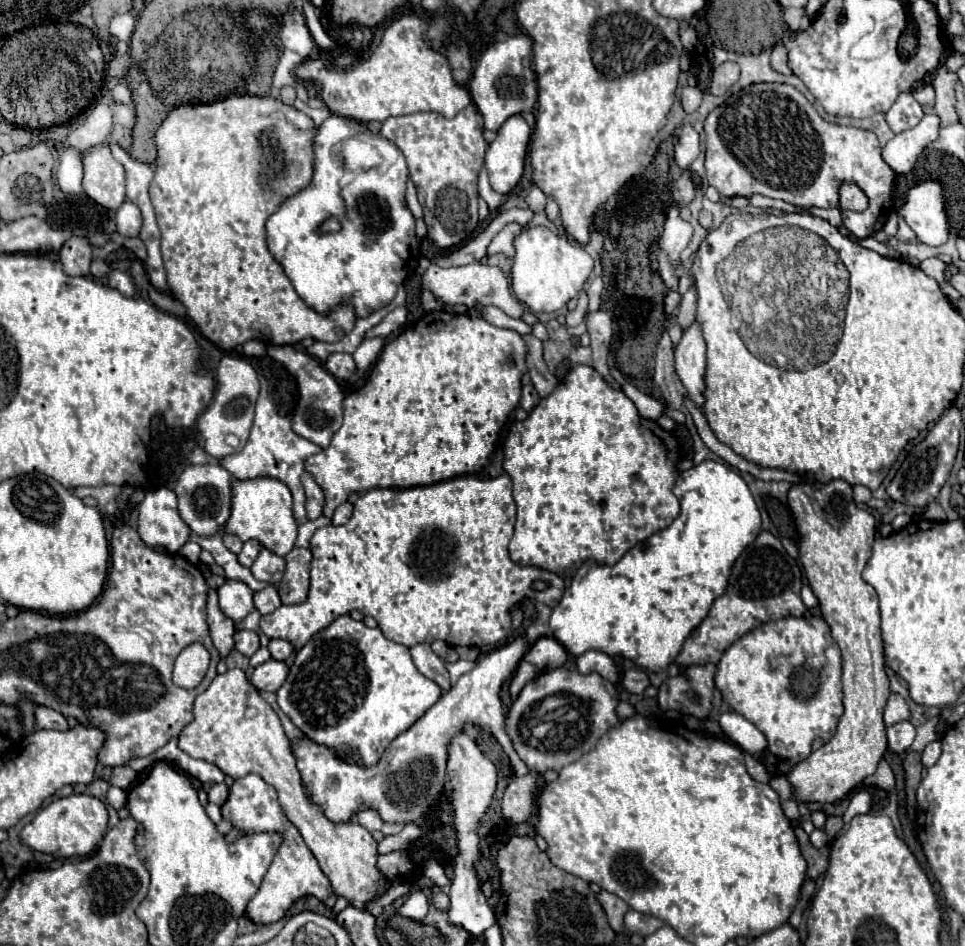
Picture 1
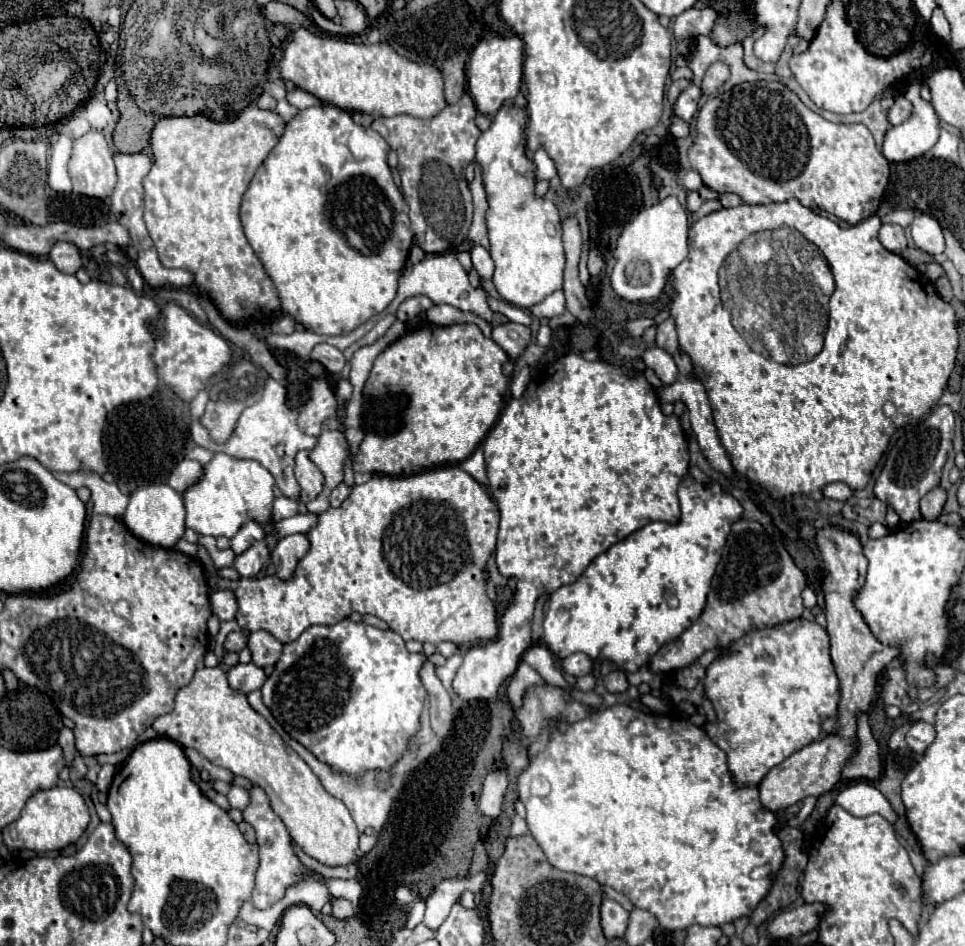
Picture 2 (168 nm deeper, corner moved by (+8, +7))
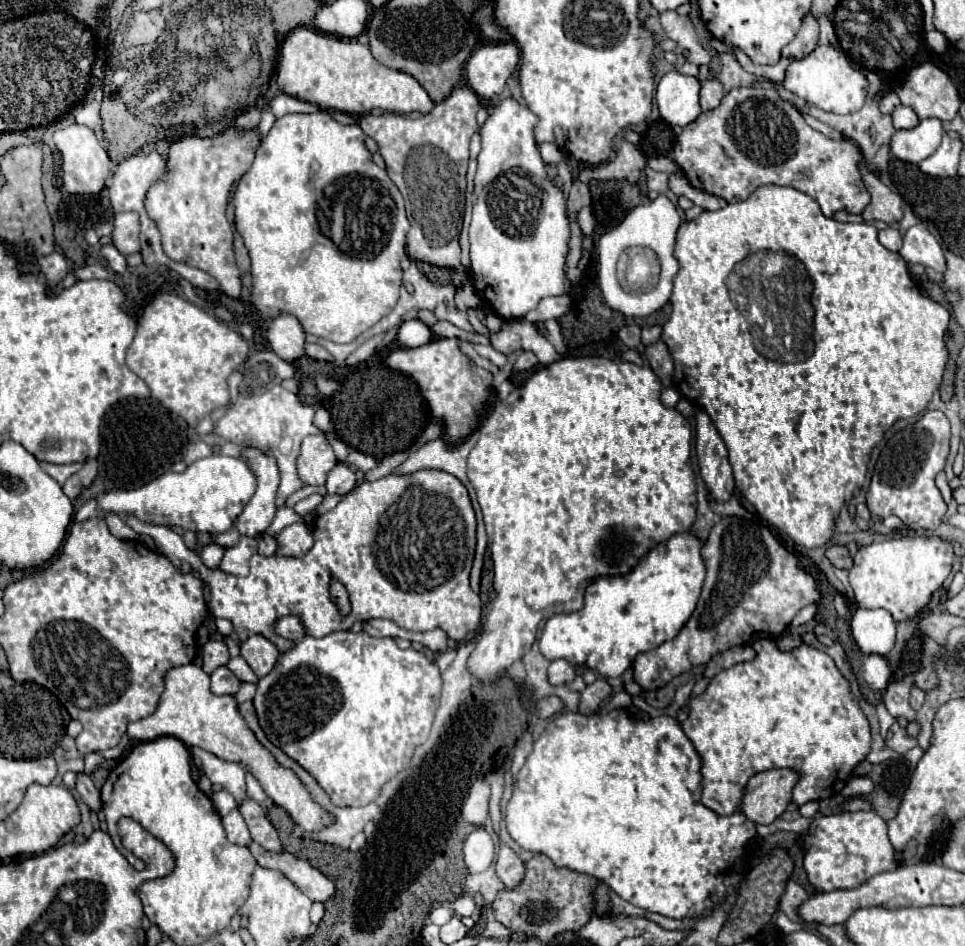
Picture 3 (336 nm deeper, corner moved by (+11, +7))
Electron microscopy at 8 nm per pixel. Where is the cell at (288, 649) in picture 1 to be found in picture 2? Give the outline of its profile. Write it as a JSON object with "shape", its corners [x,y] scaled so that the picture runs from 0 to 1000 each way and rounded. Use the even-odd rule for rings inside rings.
{"shape":[[[268,666],[256,670],[256,685],[260,687],[262,702],[268,706],[277,706],[289,698],[289,689],[293,687],[293,681],[289,681],[289,677],[285,677],[279,668]]]}

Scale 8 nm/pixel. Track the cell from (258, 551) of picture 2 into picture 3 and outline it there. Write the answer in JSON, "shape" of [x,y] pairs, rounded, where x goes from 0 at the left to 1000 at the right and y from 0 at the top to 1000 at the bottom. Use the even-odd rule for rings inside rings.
{"shape":[[[251,567],[249,573],[240,579],[234,579],[232,590],[228,594],[228,603],[240,609],[257,609],[259,605],[259,590],[267,584],[267,573],[263,569]]]}

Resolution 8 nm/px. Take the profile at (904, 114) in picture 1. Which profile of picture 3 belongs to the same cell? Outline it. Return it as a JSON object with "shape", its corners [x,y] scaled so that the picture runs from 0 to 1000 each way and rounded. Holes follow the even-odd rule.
{"shape":[[[928,112],[926,118],[924,118],[924,127],[926,127],[926,135],[933,137],[933,135],[947,135],[951,131],[951,123],[945,114],[941,112]]]}

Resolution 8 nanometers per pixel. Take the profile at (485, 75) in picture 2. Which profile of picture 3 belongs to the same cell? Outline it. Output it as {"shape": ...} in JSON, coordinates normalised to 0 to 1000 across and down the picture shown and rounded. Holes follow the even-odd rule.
{"shape":[[[533,44],[502,47],[483,66],[485,89],[499,106],[516,101],[539,63],[539,51]]]}

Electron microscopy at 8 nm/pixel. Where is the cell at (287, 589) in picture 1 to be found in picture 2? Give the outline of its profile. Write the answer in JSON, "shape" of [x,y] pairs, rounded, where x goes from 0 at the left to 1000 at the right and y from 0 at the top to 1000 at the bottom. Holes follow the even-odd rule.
{"shape":[[[302,564],[295,567],[293,571],[289,571],[289,575],[285,577],[283,586],[281,586],[281,594],[285,598],[285,607],[291,613],[297,613],[310,594],[310,588],[316,588],[320,584],[320,569],[318,564]]]}

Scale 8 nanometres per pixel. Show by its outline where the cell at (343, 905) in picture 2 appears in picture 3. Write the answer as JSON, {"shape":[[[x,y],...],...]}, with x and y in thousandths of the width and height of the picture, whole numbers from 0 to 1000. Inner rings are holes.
{"shape":[[[261,890],[257,896],[261,899],[265,911],[272,918],[286,918],[286,920],[294,922],[309,939],[313,939],[313,943],[321,951],[336,956],[346,947],[346,943],[348,943],[346,932],[342,928],[338,928],[334,922],[330,922],[327,918],[323,918],[317,909],[309,909],[298,901],[292,901],[292,903],[278,901],[265,890]]]}

